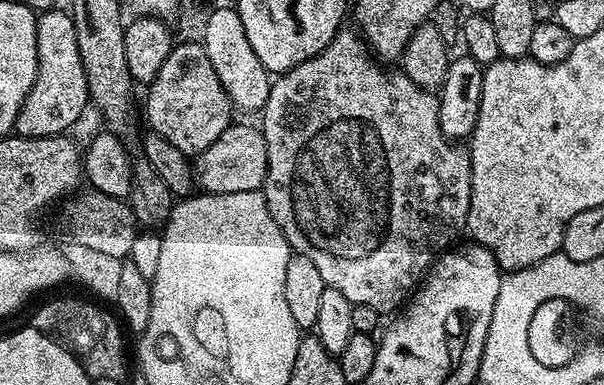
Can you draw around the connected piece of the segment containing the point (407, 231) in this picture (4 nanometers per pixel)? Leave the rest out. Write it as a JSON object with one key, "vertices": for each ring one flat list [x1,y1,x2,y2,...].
{"vertices":[[341,28,336,35,310,60,290,68,279,75,270,88,270,96,262,111,262,129,266,140,266,180,262,193,268,210,280,226,285,240,295,253,306,256,318,268,325,286,338,288,353,306,366,304,381,312,396,312,405,305,406,299,417,289,426,271,436,261,441,252,447,251,457,241,456,237,465,233,468,225,470,192,472,191,472,155,463,145,447,138,442,132,438,112,440,99,431,90,424,90,414,80,402,72,387,74,381,63,370,53,370,47,355,29]]}

